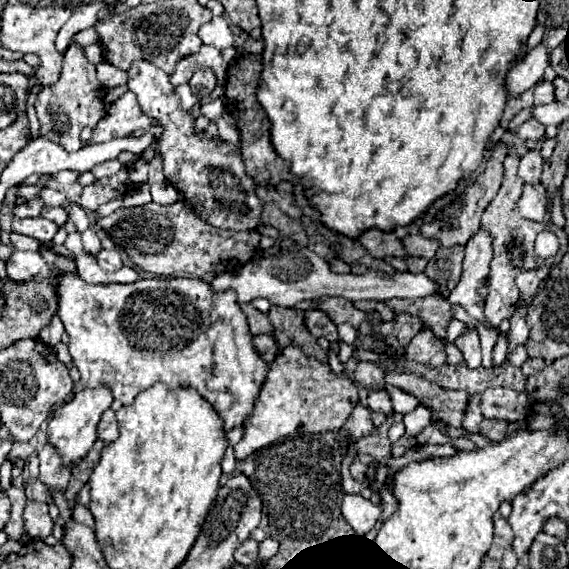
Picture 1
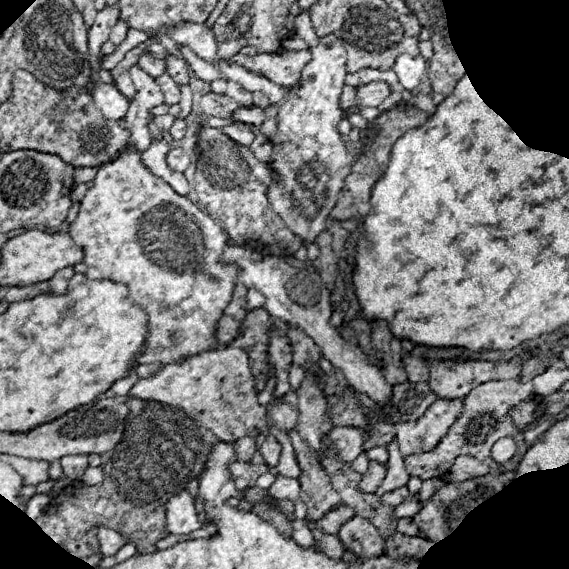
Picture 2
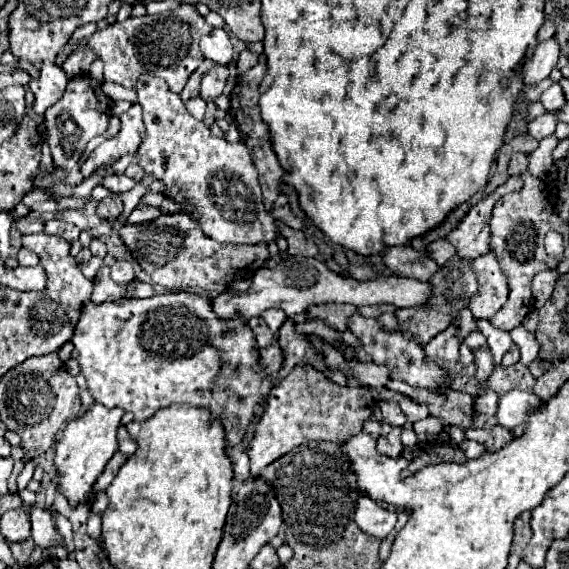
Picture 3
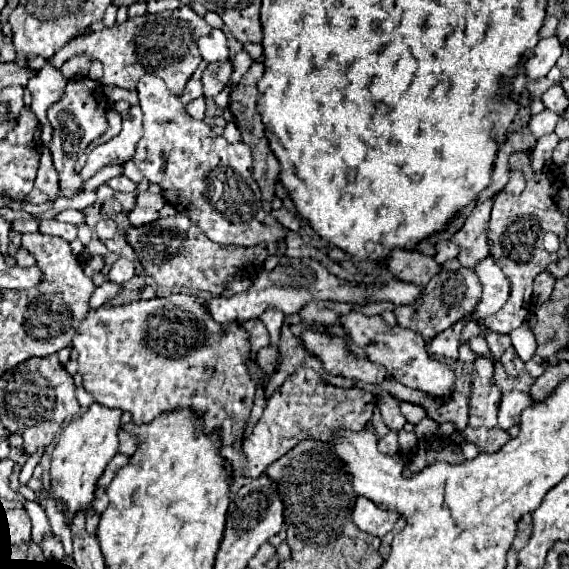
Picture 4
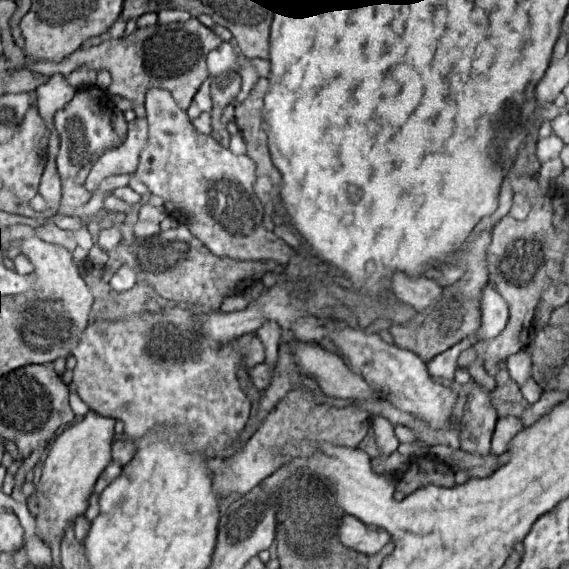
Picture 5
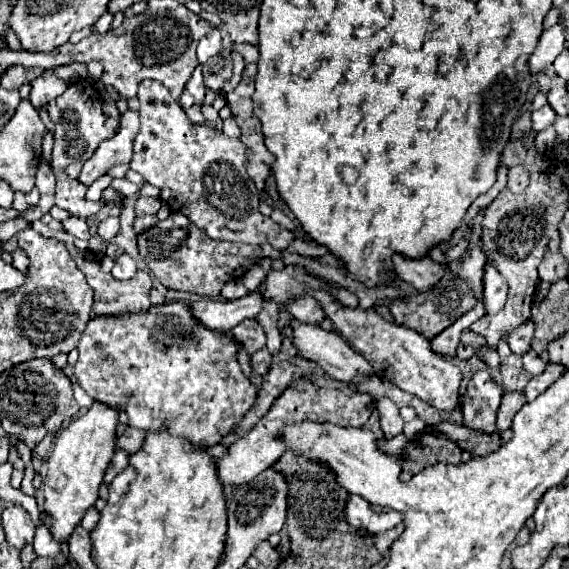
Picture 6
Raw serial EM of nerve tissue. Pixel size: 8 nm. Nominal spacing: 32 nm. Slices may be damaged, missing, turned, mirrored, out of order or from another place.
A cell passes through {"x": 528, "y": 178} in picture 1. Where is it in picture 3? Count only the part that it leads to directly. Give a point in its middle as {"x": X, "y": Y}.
{"x": 542, "y": 161}

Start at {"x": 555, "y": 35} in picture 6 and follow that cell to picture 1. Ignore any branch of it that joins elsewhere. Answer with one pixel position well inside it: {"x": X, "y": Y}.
{"x": 531, "y": 69}

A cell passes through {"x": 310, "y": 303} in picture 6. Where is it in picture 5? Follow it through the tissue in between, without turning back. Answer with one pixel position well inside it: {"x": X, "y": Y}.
{"x": 313, "y": 329}

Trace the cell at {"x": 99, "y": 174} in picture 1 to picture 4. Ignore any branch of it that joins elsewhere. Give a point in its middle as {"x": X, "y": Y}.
{"x": 121, "y": 184}

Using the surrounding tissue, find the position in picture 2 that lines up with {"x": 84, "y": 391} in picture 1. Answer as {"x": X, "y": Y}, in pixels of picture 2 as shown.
{"x": 68, "y": 236}

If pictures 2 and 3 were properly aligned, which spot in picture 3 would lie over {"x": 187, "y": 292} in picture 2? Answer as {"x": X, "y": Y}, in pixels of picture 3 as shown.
{"x": 221, "y": 359}

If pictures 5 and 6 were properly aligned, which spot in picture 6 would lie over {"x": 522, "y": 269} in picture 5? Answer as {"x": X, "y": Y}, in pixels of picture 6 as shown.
{"x": 521, "y": 243}

